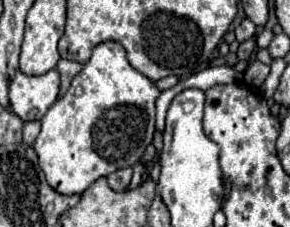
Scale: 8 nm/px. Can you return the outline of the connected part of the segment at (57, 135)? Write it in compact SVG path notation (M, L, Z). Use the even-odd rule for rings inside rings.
M104 41L96 45L90 61L74 77L66 95L58 99L42 117L42 131L34 143L34 149L48 185L62 195L84 193L98 177L106 177L122 167L134 167L144 155L144 149L152 143L154 103L158 95L158 87L128 63L126 51L120 43Z

